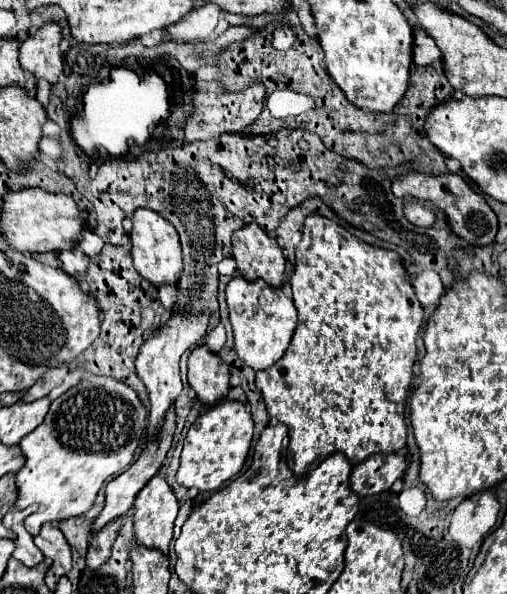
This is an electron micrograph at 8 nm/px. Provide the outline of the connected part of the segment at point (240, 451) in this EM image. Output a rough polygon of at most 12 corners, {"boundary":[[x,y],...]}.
{"boundary":[[209,407],[189,427],[177,483],[217,491],[245,465],[251,413]]}

